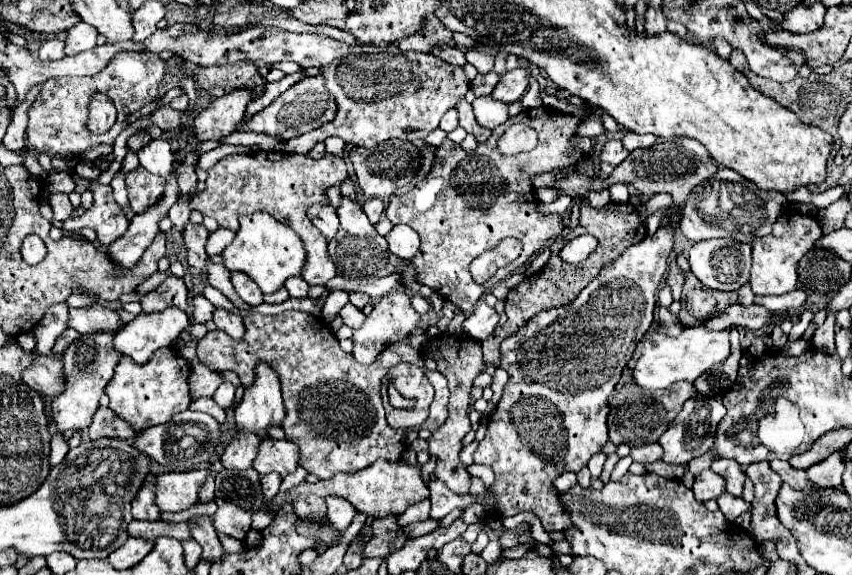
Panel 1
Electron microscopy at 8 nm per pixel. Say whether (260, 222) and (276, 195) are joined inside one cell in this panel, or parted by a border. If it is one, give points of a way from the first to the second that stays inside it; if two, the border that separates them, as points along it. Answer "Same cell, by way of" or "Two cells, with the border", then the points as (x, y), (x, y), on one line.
Two cells, with the border (235, 232), (239, 229), (239, 218), (242, 215), (257, 212), (269, 213), (280, 223), (291, 227), (302, 240), (306, 250), (306, 262), (301, 275)

